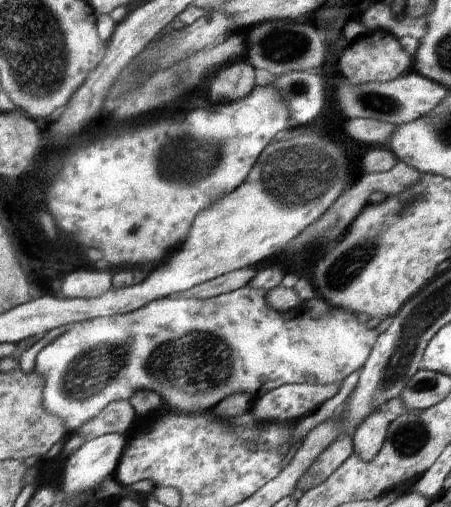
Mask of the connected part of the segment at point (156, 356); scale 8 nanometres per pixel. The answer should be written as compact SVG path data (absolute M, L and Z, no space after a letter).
M242 287L234 292L225 293L213 299L206 300L185 299L179 295L165 297L125 315L97 317L87 322L75 324L70 330L55 338L55 340L39 352L33 371L41 374L44 379L42 408L45 408L50 414L59 416L63 420L68 434L76 434L77 430L82 428L87 420L94 418L107 404L117 399L127 401L137 390L142 389L159 394L162 401L171 410L197 413L198 411L207 411L207 408L215 406L221 398L230 396L237 391L253 396L254 402L261 395L265 395L267 392L273 391L286 383L306 383L309 385L341 383L349 374L364 367L368 361L368 357L372 355L372 349L376 345L376 338L378 336L376 331L367 328L365 323L360 324L357 322L357 315L353 315L352 313L335 309L317 319L308 318L306 313L300 308L289 313L279 313L268 306L265 291Z

